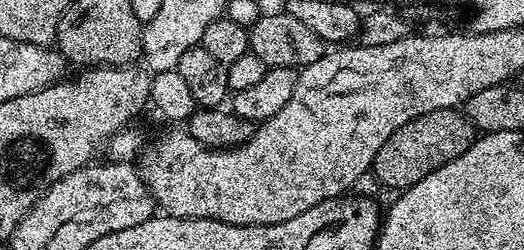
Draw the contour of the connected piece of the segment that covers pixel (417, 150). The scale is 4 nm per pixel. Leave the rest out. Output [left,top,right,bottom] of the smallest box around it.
[370,107,477,193]

